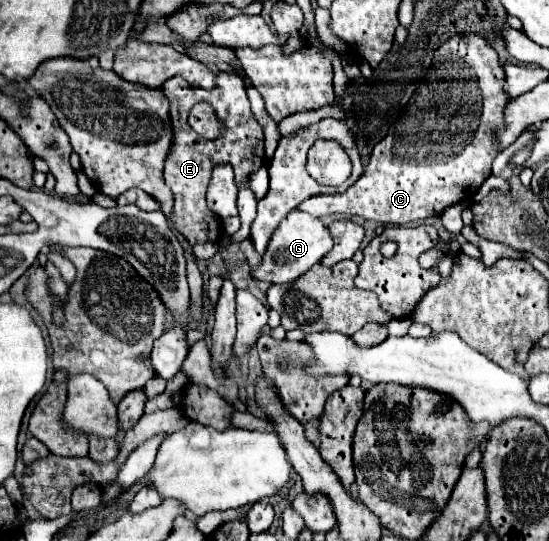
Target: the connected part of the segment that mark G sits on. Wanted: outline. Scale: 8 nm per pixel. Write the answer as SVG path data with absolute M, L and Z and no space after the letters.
M290 211L288 217L278 225L276 233L272 235L272 241L268 243L268 249L262 257L262 265L252 273L254 279L258 281L268 281L268 283L290 283L296 281L296 277L304 275L312 265L320 263L326 253L330 253L334 247L332 233L328 231L326 223L318 217L312 217L306 211Z

